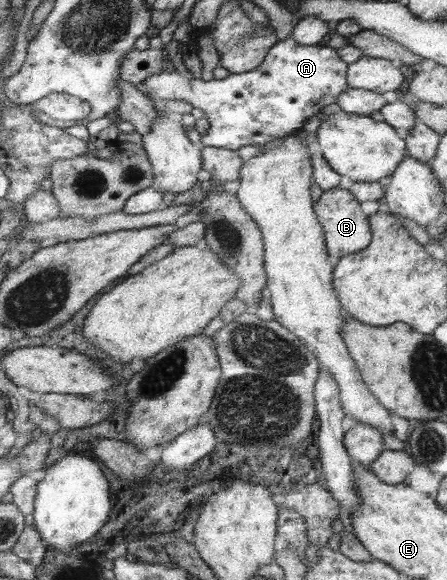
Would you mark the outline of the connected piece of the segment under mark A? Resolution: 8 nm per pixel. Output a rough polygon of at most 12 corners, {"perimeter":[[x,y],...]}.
{"perimeter":[[279,39],[223,79],[171,69],[144,87],[186,101],[201,146],[291,137],[350,88],[338,49]]}

